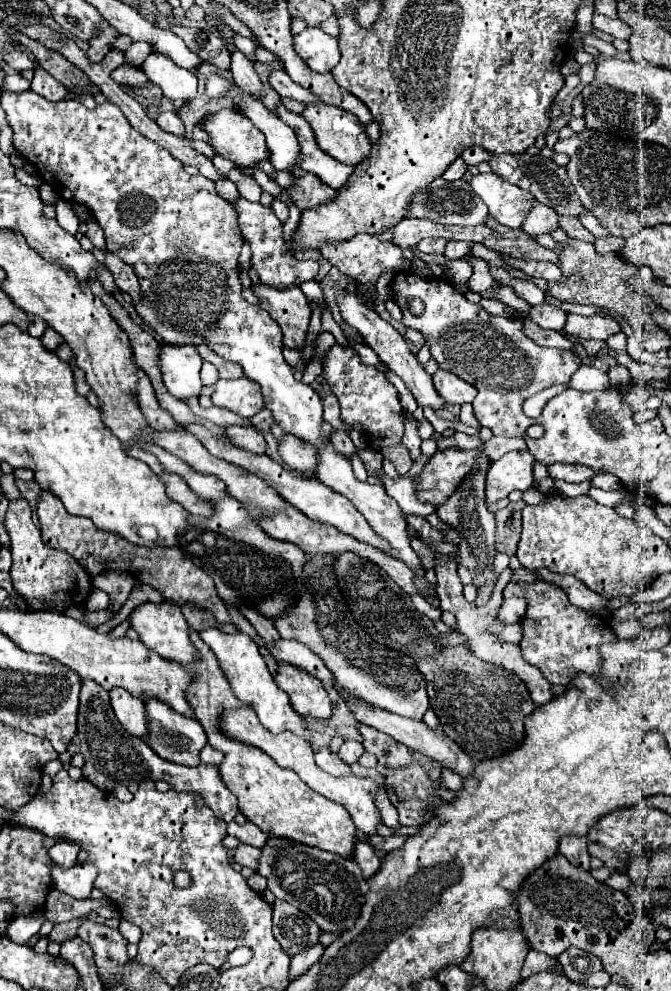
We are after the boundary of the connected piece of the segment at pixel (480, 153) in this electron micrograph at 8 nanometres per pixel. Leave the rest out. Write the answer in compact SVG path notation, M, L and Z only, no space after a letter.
M470 146L470 148L466 148L466 150L462 152L462 160L464 160L468 166L476 166L476 164L480 164L480 162L484 162L484 160L490 160L490 152L484 150L484 148L480 148L480 146Z

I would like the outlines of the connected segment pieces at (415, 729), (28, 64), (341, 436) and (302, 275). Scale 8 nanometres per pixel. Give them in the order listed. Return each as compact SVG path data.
M346 702L346 704L348 704L348 708L352 710L352 714L356 714L356 718L362 724L372 726L372 728L376 728L376 730L392 736L396 742L402 742L410 750L416 750L416 752L420 752L420 754L424 754L424 756L440 762L444 768L460 774L462 778L470 778L474 774L474 762L472 762L472 758L468 754L464 754L464 750L460 746L456 746L454 740L446 738L446 734L442 734L442 728L432 730L424 722L414 722L410 718L402 718L398 714L390 714L386 710L370 710L370 706L354 706L354 702Z
M12 48L4 54L4 60L8 62L10 68L14 68L16 72L22 72L22 70L34 70L36 68L36 62L20 48Z
M334 430L334 432L330 434L330 440L334 442L334 448L336 448L340 454L346 454L348 458L350 458L350 456L352 456L352 452L356 450L346 430Z
M238 198L234 202L236 212L238 212L238 222L242 226L242 236L250 244L252 250L252 270L258 274L260 282L276 288L276 290L286 290L290 286L300 286L306 280L316 280L320 272L320 262L316 260L298 260L292 254L284 250L284 238L282 238L282 222L276 218L272 208L258 204L252 204L244 198Z

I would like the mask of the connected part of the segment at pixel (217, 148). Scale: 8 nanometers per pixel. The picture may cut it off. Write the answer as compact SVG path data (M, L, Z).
M222 108L218 112L204 116L202 130L208 134L208 138L210 138L208 144L214 148L214 152L224 156L226 160L234 162L234 166L238 166L238 168L252 168L254 164L258 164L260 160L266 160L270 156L266 150L262 132L244 114L240 114L234 108Z

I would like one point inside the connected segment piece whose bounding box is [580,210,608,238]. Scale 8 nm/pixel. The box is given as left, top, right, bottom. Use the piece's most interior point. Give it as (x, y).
(588, 219)

